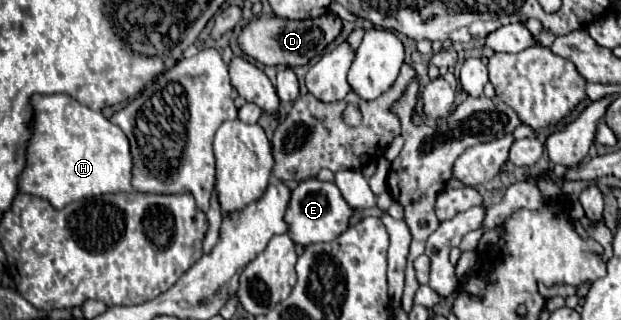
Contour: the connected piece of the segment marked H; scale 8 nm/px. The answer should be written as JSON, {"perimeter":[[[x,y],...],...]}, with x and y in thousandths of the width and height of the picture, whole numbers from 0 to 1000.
{"perimeter":[[[110,294],[87,300],[55,300],[55,425],[45,456],[45,519],[32,550],[32,600],[74,619],[87,650],[103,650],[113,631],[187,600],[213,600],[213,481],[209,444],[193,394],[180,388],[164,350],[145,344]]]}

